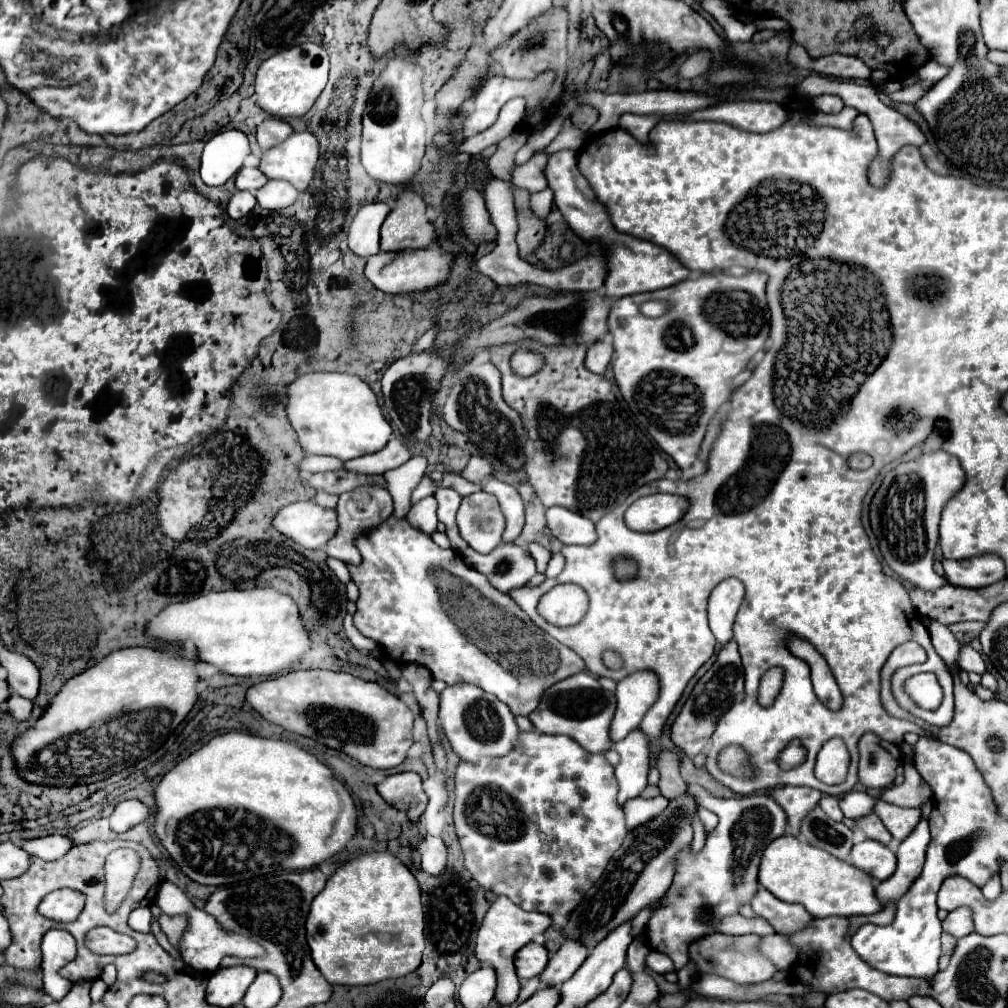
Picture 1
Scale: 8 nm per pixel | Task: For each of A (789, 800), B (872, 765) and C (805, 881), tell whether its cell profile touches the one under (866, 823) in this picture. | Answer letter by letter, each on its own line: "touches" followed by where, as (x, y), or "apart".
A: apart
B: apart
C: apart

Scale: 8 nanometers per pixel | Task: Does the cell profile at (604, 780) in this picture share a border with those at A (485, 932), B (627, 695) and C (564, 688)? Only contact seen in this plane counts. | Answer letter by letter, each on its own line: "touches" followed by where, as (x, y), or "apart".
A: touches (524, 908)
B: apart
C: touches (571, 738)

